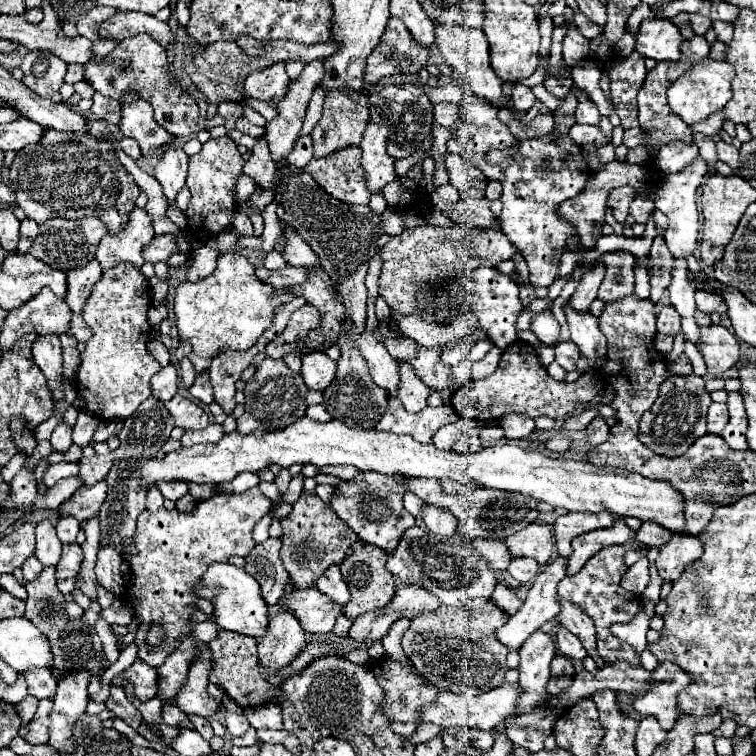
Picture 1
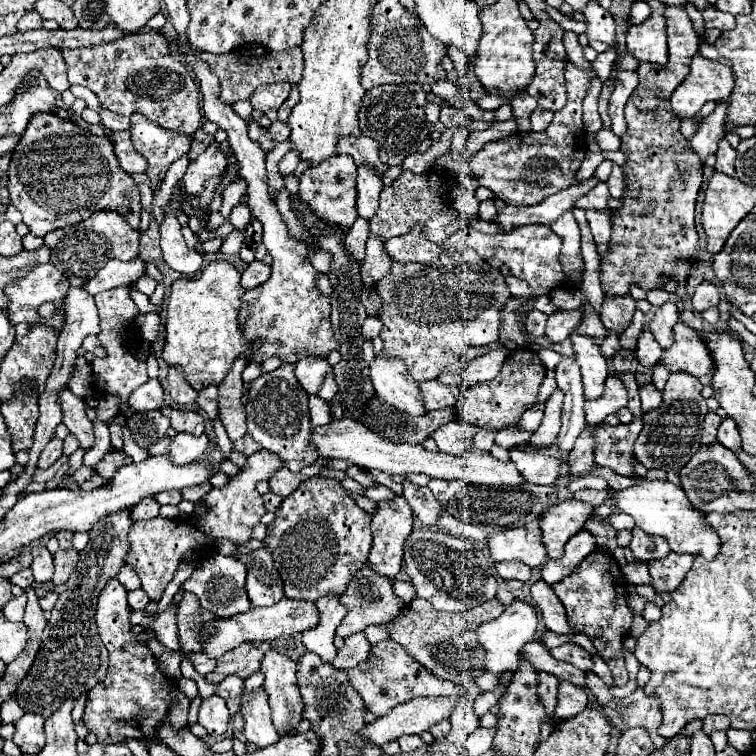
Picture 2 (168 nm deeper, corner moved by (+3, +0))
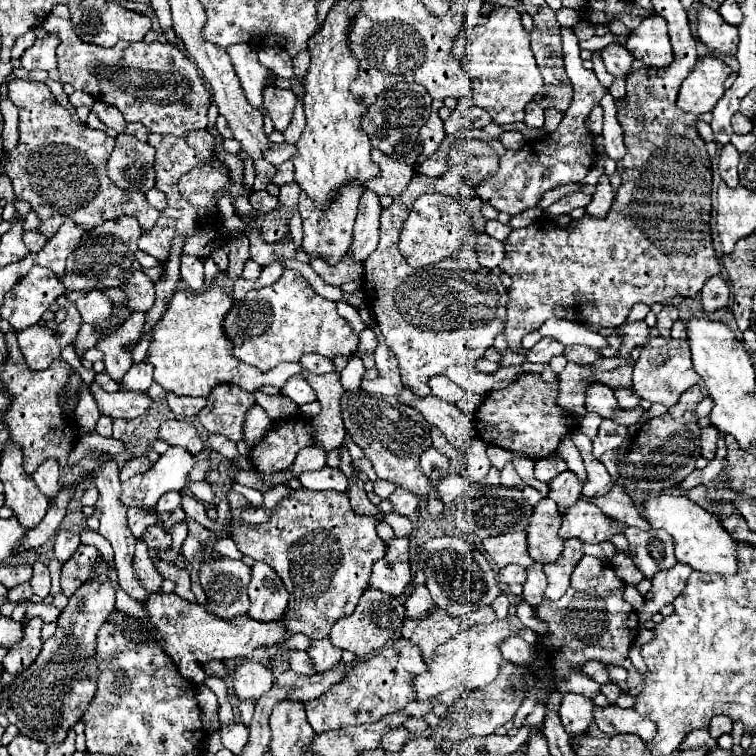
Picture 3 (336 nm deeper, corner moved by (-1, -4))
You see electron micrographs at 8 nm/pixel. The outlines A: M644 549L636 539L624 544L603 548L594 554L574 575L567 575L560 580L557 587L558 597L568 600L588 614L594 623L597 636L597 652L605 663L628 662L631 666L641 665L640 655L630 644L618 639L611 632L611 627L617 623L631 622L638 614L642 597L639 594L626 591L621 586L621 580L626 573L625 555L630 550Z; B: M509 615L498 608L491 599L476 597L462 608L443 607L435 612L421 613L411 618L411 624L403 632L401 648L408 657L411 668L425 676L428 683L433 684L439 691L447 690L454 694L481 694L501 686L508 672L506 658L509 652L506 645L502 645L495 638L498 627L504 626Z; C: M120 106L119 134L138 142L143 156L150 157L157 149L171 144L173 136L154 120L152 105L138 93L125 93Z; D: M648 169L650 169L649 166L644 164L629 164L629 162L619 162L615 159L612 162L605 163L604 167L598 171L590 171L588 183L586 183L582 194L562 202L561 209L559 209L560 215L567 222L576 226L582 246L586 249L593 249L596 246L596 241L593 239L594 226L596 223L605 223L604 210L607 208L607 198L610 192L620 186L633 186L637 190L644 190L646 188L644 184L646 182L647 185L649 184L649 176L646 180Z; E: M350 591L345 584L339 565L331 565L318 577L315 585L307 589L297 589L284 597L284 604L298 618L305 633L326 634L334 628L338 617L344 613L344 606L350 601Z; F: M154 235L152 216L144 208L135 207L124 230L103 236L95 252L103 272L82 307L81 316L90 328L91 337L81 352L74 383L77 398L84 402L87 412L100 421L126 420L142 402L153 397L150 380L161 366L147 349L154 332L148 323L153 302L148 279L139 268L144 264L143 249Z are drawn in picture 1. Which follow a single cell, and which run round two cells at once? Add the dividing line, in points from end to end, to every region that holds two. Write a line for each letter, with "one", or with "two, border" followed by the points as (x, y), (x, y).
A: one
B: one
C: one
D: one
E: two, border (315, 585), (320, 591), (343, 607)
F: two, border (138, 268), (129, 261), (123, 261), (103, 270)

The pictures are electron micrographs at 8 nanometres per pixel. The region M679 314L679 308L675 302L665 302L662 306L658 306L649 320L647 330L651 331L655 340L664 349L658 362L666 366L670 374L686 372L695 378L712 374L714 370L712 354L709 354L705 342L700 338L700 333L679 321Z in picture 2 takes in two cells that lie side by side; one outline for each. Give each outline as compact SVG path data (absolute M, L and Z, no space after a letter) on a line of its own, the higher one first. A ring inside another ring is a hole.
M665 302L653 312L648 323L648 331L651 331L661 348L666 349L674 342L674 331L679 320L679 308L675 302Z
M677 321L674 342L667 347L658 360L661 365L674 372L686 372L695 378L712 374L714 370L712 354L701 340L700 333Z

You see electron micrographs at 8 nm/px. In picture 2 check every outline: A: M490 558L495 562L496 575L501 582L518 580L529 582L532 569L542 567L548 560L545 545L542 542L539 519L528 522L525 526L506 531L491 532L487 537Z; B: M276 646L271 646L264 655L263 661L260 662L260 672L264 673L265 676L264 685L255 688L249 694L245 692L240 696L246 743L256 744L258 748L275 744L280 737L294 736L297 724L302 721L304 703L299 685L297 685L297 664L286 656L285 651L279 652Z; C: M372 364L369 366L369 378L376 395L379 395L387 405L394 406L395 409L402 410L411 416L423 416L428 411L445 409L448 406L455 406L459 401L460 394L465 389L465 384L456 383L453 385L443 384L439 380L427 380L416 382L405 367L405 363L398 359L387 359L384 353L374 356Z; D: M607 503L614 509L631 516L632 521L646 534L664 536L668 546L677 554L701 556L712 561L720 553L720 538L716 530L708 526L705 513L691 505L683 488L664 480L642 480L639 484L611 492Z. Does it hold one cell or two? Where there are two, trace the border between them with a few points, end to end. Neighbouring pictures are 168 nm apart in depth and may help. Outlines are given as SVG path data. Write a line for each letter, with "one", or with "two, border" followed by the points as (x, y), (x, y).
A: two, border (495, 563), (504, 560), (518, 560), (524, 562), (531, 569)
B: two, border (264, 685), (263, 690), (267, 695), (271, 720), (274, 729), (280, 736)
C: two, border (419, 383), (418, 387), (422, 395), (423, 405), (427, 411)
D: one

